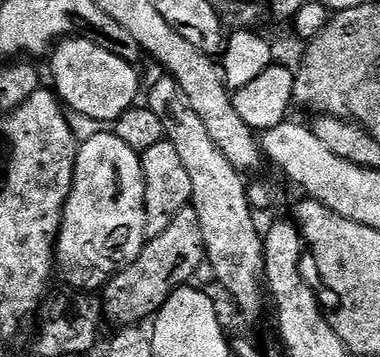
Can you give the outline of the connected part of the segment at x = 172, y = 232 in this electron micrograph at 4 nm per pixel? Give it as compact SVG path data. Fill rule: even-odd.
M190 206L178 210L178 214L174 214L170 226L166 226L166 230L162 230L162 234L151 237L138 254L138 258L134 258L134 262L130 262L113 276L107 277L106 283L103 285L103 288L105 287L104 296L102 295L103 319L107 323L109 320L110 323L116 324L115 326L136 326L144 322L140 320L146 319L147 316L148 319L155 317L160 307L168 300L169 292L185 287L191 281L188 279L199 270L200 264L202 268L205 260L202 230L198 226L198 214Z

